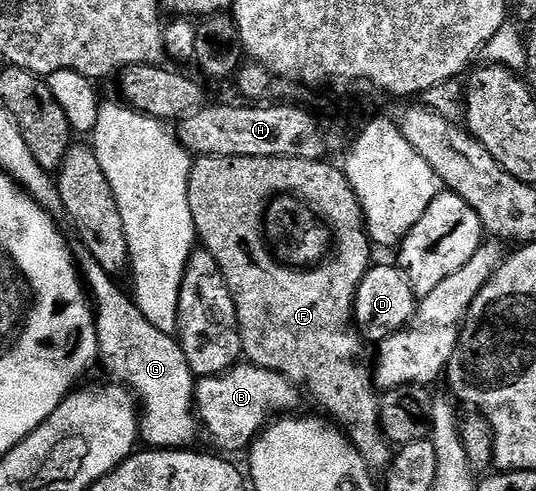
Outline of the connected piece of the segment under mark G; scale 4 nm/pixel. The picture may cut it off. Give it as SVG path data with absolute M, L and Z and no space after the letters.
M87 256L81 257L78 262L82 271L83 281L86 283L87 293L94 303L96 316L96 335L100 352L98 355L99 365L104 365L104 370L109 374L111 381L123 384L136 395L138 399L138 413L140 415L139 437L144 438L149 447L162 450L178 450L193 445L192 441L198 434L198 419L194 409L194 395L196 392L197 377L193 374L186 356L182 352L179 341L173 335L162 332L142 316L135 301L127 293L120 291L117 279L108 271L102 269L97 262Z

